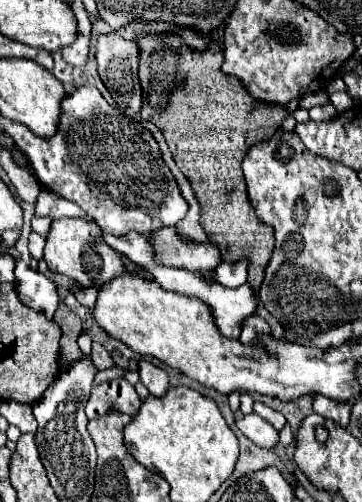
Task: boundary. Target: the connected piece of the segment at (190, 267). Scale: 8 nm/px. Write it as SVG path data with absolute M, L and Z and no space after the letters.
M175 226L157 230L147 238L153 244L153 258L161 266L181 268L213 282L215 268L223 262L219 248L213 242L195 242L177 232Z

